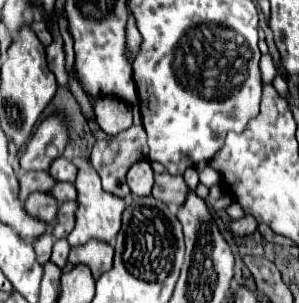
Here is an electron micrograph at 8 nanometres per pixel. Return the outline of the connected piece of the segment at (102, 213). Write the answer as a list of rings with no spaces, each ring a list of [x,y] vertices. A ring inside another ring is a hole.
[[[79,171],[75,187],[79,191],[79,211],[77,211],[77,223],[75,229],[69,233],[67,241],[71,247],[79,247],[91,239],[103,241],[103,243],[113,243],[119,229],[121,229],[121,213],[125,209],[125,201],[123,199],[115,199],[115,195],[105,193],[101,187],[101,179],[99,175],[95,175],[95,171]]]

